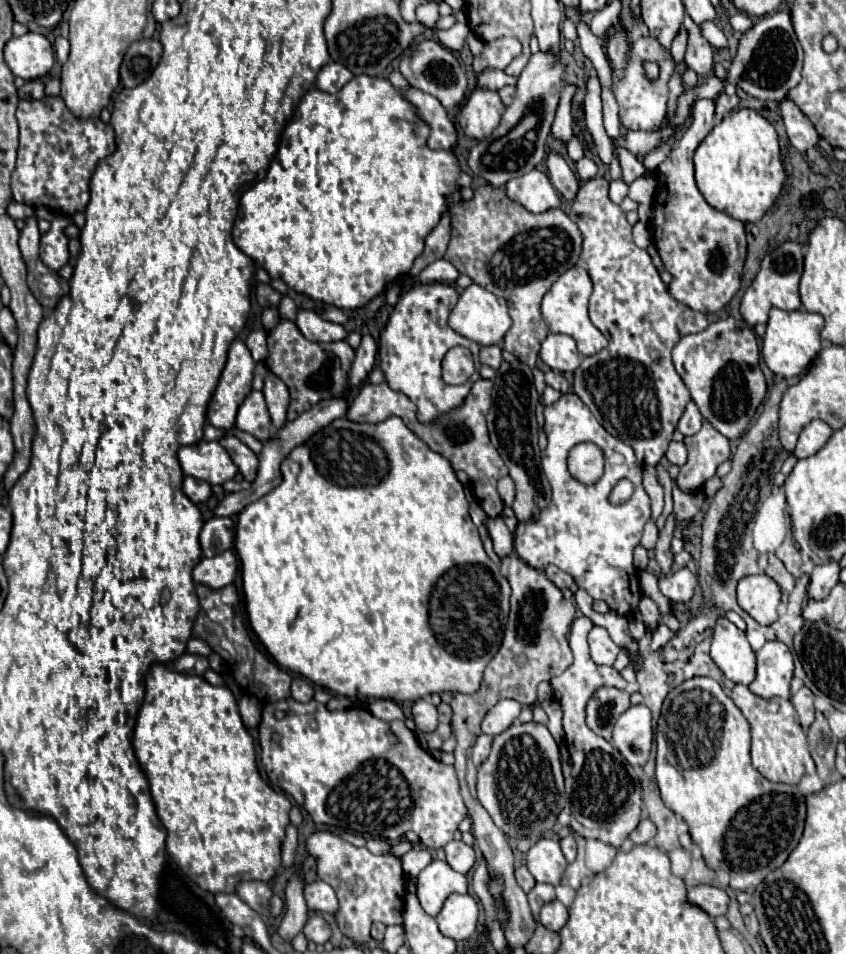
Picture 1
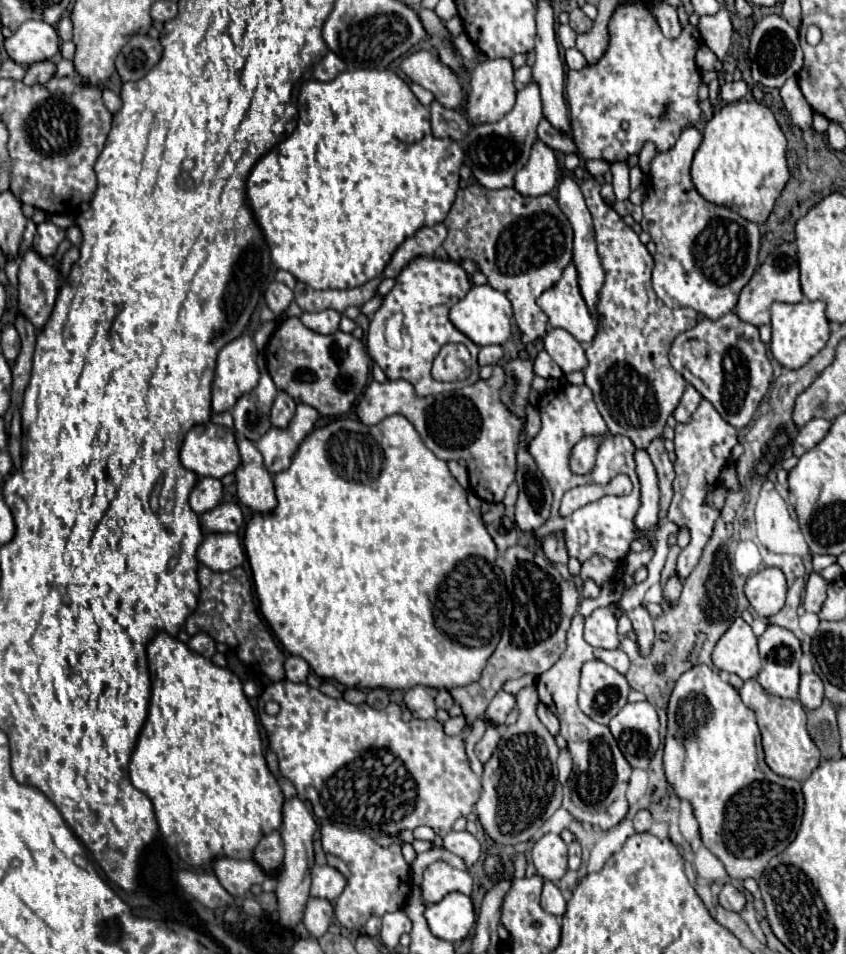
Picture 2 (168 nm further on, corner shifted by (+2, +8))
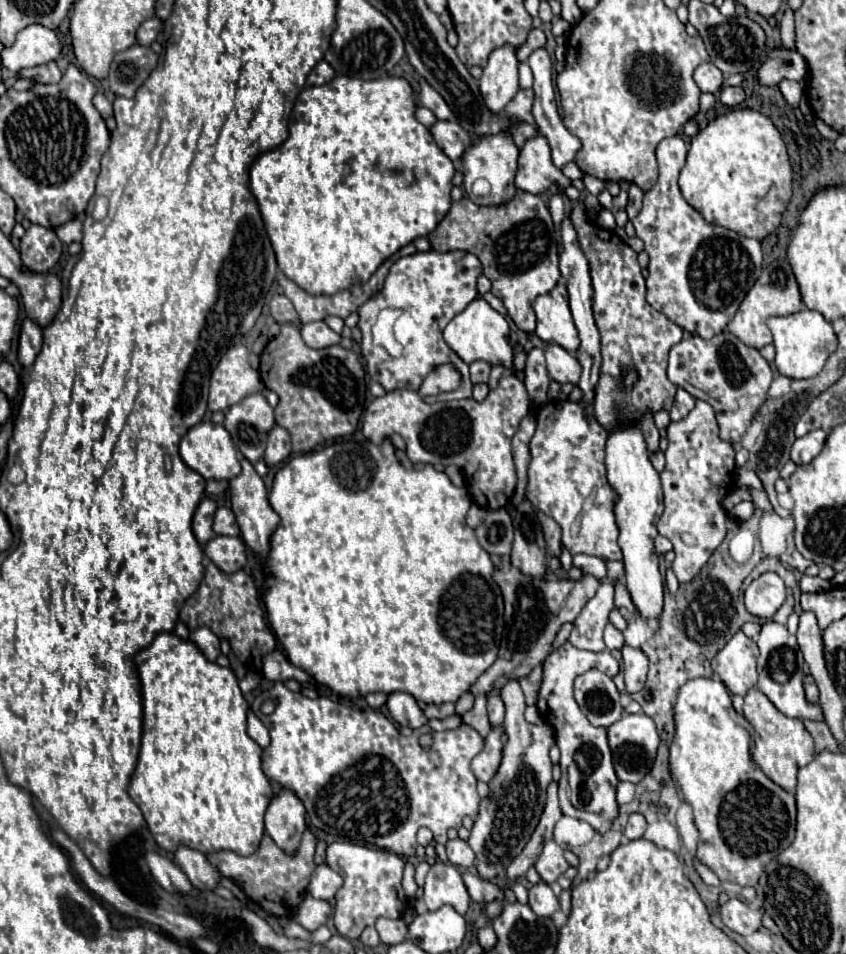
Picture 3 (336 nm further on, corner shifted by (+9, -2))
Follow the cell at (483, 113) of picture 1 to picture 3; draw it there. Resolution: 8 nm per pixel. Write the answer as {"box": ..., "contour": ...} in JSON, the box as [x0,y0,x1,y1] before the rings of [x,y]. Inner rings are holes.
{"box":[480,44,518,114],"contour":[[[504,44],[492,50],[488,64],[484,66],[484,74],[480,78],[480,92],[484,96],[486,106],[500,114],[504,106],[518,92],[518,58],[516,48]]]}

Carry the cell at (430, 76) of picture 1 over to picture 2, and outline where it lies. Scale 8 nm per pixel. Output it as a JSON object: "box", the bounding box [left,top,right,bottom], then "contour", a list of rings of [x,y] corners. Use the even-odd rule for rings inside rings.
{"box":[401,50,463,108],"contour":[[[417,50],[401,62],[401,70],[425,90],[429,90],[437,102],[445,108],[459,108],[463,102],[463,88],[455,72],[445,66],[433,52]]]}

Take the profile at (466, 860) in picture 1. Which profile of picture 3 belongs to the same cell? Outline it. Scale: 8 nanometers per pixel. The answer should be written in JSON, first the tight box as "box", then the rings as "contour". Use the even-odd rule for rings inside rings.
{"box":[446,838,474,868],"contour":[[[456,838],[456,840],[448,840],[446,842],[446,852],[448,852],[448,860],[454,866],[460,868],[472,868],[474,866],[474,852],[468,846],[468,842]]]}

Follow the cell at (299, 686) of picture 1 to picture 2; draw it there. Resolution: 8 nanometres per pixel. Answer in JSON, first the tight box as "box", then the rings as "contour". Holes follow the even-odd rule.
{"box":[285,656,309,682],"contour":[[[287,656],[285,660],[285,676],[291,682],[305,682],[309,674],[309,664],[297,656]]]}

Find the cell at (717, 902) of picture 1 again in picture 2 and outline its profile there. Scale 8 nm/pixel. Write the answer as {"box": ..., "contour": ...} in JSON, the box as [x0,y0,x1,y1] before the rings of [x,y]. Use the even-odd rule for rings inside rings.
{"box":[717,884,745,912],"contour":[[[725,884],[717,896],[717,902],[725,908],[725,910],[733,910],[733,912],[741,912],[745,906],[745,896],[731,884]]]}

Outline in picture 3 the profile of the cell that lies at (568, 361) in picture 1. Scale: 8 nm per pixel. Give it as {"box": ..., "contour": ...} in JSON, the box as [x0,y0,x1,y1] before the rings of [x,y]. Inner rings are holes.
{"box":[546,344,582,384],"contour":[[[546,344],[546,364],[548,364],[550,378],[560,384],[564,384],[564,382],[576,384],[582,374],[582,366],[576,360],[576,356],[566,352],[558,344]]]}

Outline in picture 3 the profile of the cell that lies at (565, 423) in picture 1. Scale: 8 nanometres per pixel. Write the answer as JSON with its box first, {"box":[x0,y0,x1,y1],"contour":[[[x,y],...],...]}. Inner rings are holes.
{"box":[526,402,622,560],"contour":[[[550,402],[546,404],[538,416],[536,434],[530,442],[532,462],[528,468],[528,488],[526,498],[532,506],[554,518],[562,528],[562,542],[570,550],[570,554],[592,554],[604,560],[622,560],[622,552],[618,546],[618,526],[614,520],[614,502],[616,494],[606,480],[604,466],[604,446],[606,446],[606,430],[592,418],[586,422],[586,414],[580,402]]]}

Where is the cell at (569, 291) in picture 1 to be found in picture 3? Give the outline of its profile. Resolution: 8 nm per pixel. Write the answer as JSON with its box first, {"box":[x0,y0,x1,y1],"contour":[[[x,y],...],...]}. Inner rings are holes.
{"box":[532,280,578,352],"contour":[[[560,280],[548,294],[542,294],[532,304],[538,324],[534,334],[544,342],[556,342],[568,352],[576,352],[578,330],[574,326],[570,308],[568,308],[568,292],[566,284]]]}

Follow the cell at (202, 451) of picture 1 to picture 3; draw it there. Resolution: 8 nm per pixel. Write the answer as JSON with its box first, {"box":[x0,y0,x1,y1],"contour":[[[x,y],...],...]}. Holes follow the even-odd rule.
{"box":[180,422,240,480],"contour":[[[200,422],[180,442],[182,460],[206,480],[230,480],[240,474],[236,446],[222,424]]]}

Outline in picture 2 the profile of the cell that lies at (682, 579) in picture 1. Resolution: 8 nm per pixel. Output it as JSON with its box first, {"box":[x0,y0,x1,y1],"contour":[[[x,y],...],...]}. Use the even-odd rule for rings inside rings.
{"box":[667,400,737,578],"contour":[[[701,400],[699,408],[695,410],[691,422],[687,424],[677,424],[675,428],[675,480],[673,480],[673,490],[675,496],[671,500],[669,506],[669,514],[667,520],[675,522],[677,526],[687,526],[691,532],[691,542],[681,550],[679,560],[677,560],[677,576],[679,578],[687,578],[691,574],[691,570],[695,568],[703,546],[707,544],[711,530],[713,530],[713,522],[717,520],[719,512],[705,506],[705,496],[709,490],[713,490],[713,486],[709,484],[709,480],[717,480],[721,468],[725,466],[731,448],[737,444],[737,430],[725,422],[719,412],[707,402]]]}

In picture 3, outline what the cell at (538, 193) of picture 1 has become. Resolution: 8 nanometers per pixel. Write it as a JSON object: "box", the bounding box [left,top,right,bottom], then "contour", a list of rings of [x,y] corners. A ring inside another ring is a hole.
{"box":[516,134,572,194],"contour":[[[538,134],[534,138],[528,138],[518,156],[516,188],[530,194],[540,194],[552,182],[558,182],[563,189],[572,185],[571,180],[552,164],[550,144],[546,136]]]}

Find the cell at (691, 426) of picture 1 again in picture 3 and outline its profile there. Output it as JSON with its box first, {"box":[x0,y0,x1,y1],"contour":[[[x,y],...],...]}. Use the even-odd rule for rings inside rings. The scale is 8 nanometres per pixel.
{"box":[670,388,696,422],"contour":[[[678,388],[674,406],[672,406],[672,410],[670,410],[670,418],[672,418],[674,422],[686,418],[688,412],[694,408],[694,402],[696,402],[696,398],[694,398],[692,394],[688,394],[684,388]]]}

